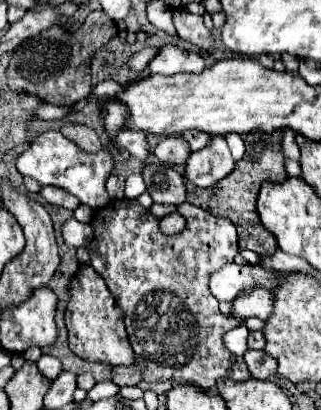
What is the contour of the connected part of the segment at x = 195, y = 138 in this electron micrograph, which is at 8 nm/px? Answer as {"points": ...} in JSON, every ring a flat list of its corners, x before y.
{"points":[[187,130,187,132,181,134,181,136,183,136,183,140,189,144,191,152,201,150,201,148,207,144,207,140,211,138,209,134,205,134,205,132,197,132,197,130]]}

